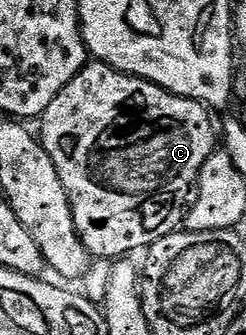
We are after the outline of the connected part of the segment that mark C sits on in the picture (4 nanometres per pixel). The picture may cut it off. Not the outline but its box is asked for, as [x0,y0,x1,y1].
[39,59,219,259]

